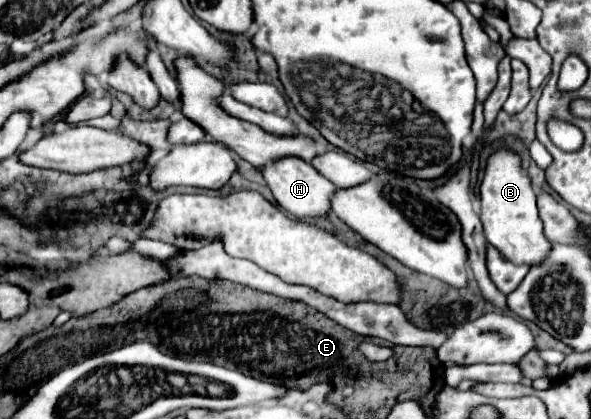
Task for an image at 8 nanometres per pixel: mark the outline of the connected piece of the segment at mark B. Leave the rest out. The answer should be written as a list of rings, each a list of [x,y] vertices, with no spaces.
[[[498,149],[488,157],[486,173],[480,185],[480,219],[484,225],[486,239],[508,257],[508,261],[534,265],[548,251],[550,241],[544,237],[538,209],[536,193],[532,189],[530,175],[522,169],[522,159],[510,149]]]

